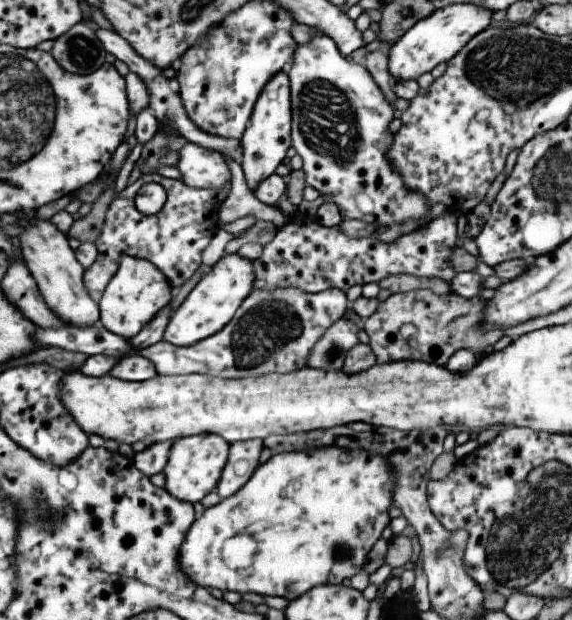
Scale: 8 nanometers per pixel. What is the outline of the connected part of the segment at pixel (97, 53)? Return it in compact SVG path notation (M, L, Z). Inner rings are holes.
M82 22L56 39L50 53L60 67L77 75L97 71L106 62L107 54L95 31Z

